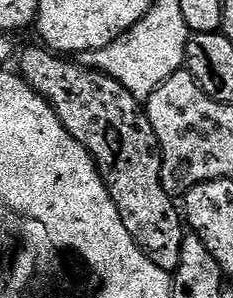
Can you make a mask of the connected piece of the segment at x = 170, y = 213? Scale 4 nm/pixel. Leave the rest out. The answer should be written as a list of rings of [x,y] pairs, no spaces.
[[[46,46],[22,48],[18,56],[18,74],[23,80],[52,107],[65,129],[69,129],[72,137],[83,146],[95,159],[99,175],[107,191],[111,194],[113,205],[133,241],[149,257],[157,269],[174,273],[181,261],[181,245],[185,234],[185,219],[175,208],[176,200],[163,187],[161,181],[161,153],[157,133],[153,133],[153,125],[149,125],[149,117],[141,106],[140,100],[133,98],[129,89],[125,89],[113,77],[104,75],[102,71],[92,71],[91,68],[75,61],[57,57],[55,52],[47,50]]]

